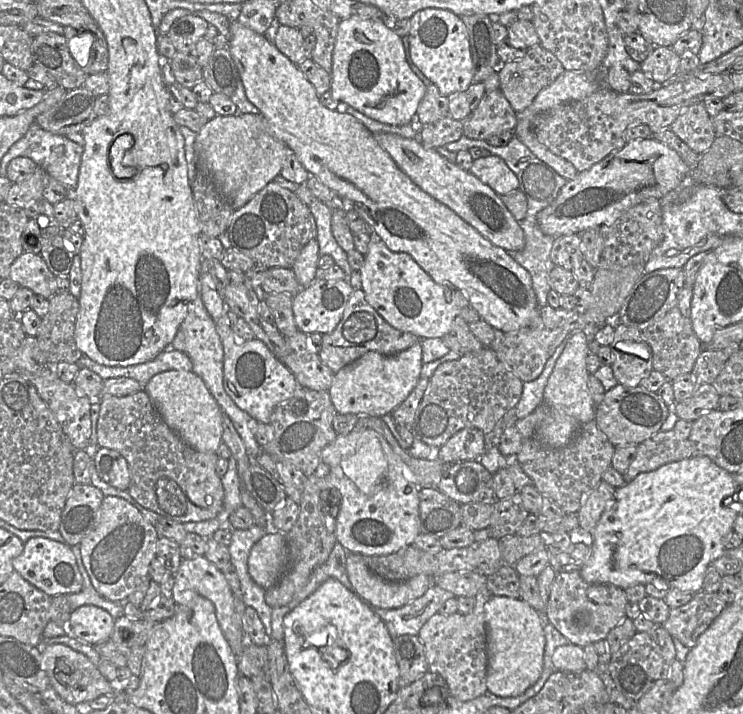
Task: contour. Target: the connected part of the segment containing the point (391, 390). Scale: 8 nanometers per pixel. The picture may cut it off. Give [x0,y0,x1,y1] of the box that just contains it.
[328,343,422,417]

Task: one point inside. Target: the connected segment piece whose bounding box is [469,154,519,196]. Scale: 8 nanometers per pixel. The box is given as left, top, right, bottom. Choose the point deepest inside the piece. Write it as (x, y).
(491, 170)

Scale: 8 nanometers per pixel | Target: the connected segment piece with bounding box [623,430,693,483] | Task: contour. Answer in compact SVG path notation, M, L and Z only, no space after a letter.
M660 430L637 445L636 456L623 475L624 481L631 482L640 473L692 456L693 447L689 439L678 438L674 430Z

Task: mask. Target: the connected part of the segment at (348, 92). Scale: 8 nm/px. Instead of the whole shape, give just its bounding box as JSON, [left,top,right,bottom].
[330,16,430,126]

